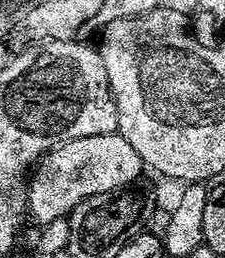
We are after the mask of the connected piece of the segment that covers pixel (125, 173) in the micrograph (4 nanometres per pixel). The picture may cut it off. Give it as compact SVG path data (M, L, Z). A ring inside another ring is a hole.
M118 132L98 133L88 137L78 137L66 141L44 153L34 166L29 177L27 203L32 218L46 223L58 217L66 217L71 210L93 195L105 191L128 188L139 176L145 173L141 155L129 147L129 143Z

